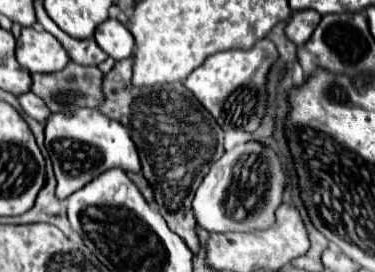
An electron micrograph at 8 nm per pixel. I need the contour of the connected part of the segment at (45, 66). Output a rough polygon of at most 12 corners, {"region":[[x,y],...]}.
{"region":[[22,27],[16,59],[30,73],[54,73],[70,61],[48,31]]}

